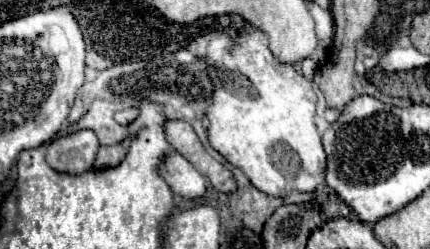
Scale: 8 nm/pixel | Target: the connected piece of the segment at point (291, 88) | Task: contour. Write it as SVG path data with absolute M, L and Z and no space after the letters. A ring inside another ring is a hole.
M247 24L241 32L243 36L231 38L227 32L201 30L201 34L195 36L195 40L187 46L195 56L203 56L209 64L217 66L217 72L213 68L207 70L209 78L215 84L213 102L207 108L207 118L211 122L209 142L233 166L241 168L255 188L269 196L285 198L293 190L315 192L317 186L325 182L327 156L315 126L317 96L311 88L311 82L297 68L275 60L275 56L269 50L267 36L263 32L251 30Z

